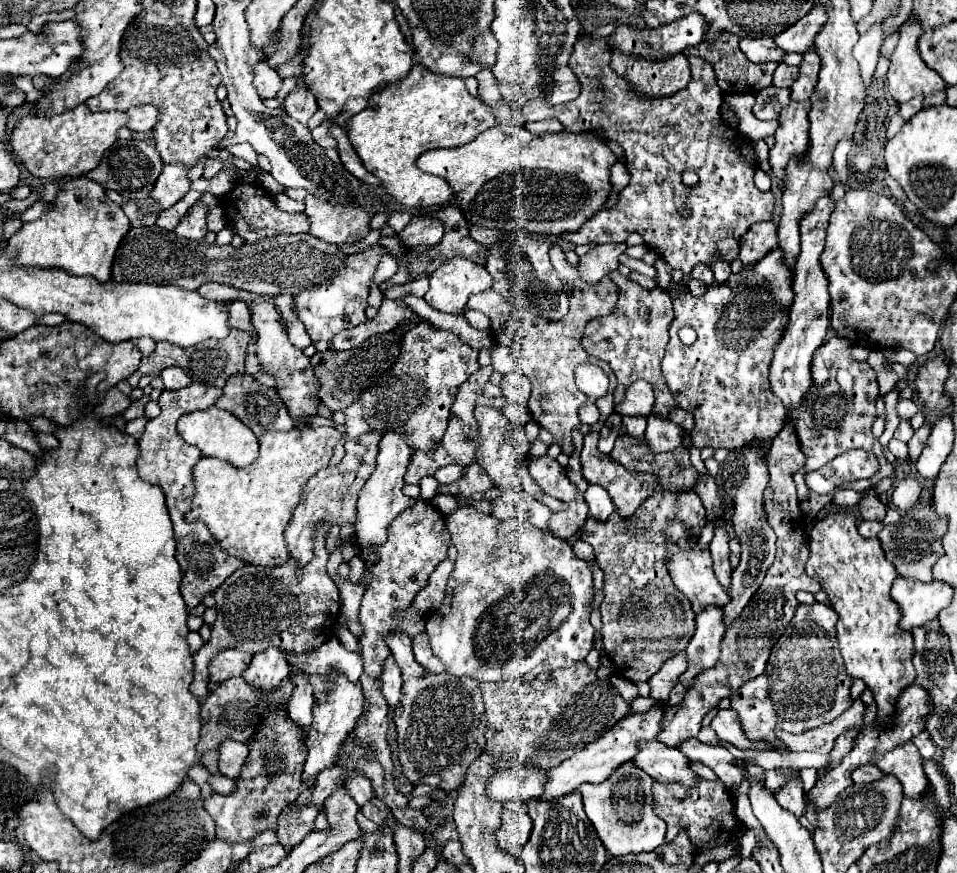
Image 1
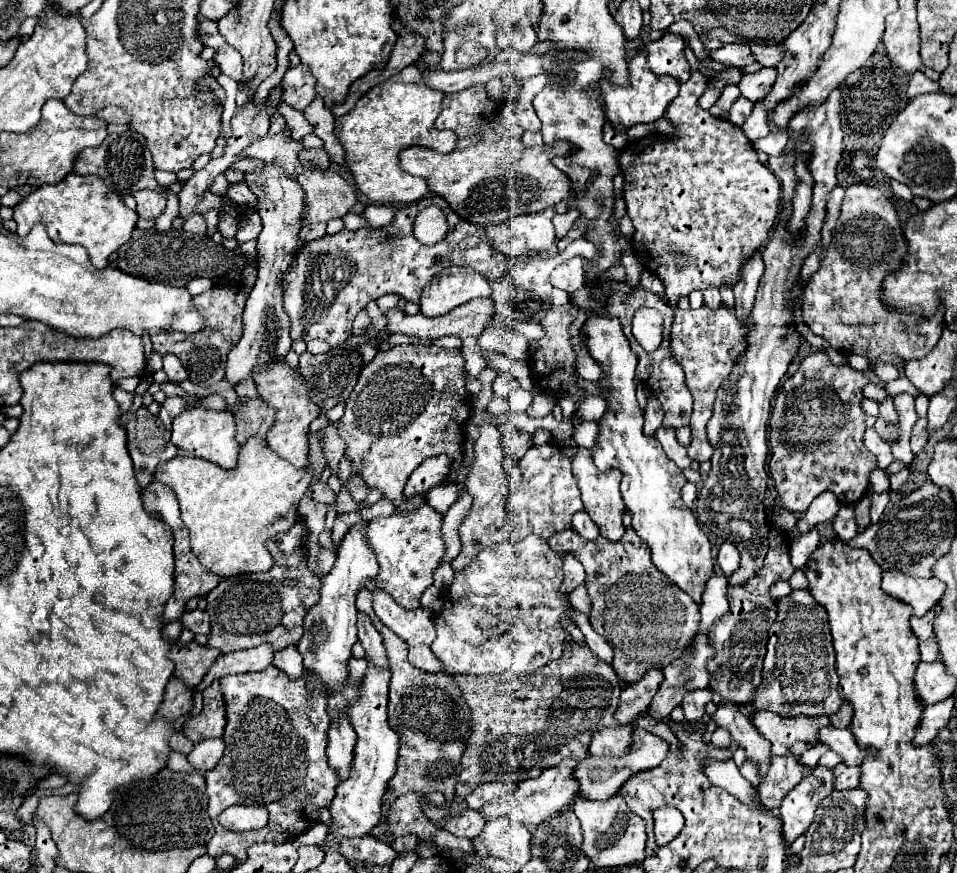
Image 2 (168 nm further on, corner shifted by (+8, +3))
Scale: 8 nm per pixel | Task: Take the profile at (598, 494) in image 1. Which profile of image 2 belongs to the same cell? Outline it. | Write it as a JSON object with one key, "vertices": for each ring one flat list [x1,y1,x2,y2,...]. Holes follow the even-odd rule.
{"vertices":[[584,509,574,515,574,519,572,519,572,529,578,531,584,539,596,539,596,537,600,535,598,525,590,519,590,515,588,515]]}

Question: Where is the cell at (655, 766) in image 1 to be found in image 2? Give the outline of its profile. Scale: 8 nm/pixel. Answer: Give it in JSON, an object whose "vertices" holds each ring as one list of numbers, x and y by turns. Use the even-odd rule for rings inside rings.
{"vertices":[[622,725,616,729,602,729,592,737,588,747,590,755,604,755,604,757,624,757,632,747,632,725]]}

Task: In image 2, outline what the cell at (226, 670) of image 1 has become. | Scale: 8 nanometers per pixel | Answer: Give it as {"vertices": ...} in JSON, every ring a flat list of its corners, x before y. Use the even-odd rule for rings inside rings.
{"vertices":[[196,641,178,647,174,645,170,651,170,659,176,663,176,671,174,675,184,677,184,681,188,681,188,685,196,687,204,675,208,673,208,669,214,665,214,661,222,655,220,649,208,647,208,645,198,645]]}

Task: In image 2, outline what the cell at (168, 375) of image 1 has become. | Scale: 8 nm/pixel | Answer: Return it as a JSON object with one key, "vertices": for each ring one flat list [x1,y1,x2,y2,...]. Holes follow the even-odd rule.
{"vertices":[[164,355,164,373,168,375,168,381,172,383,182,383,188,379,188,373,180,365,180,359,174,355]]}

